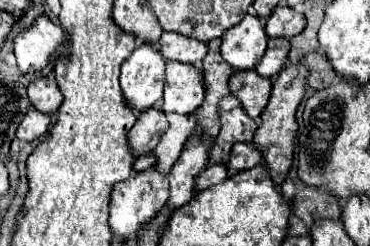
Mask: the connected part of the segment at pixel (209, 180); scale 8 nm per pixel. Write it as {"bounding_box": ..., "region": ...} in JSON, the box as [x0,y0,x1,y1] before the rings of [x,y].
{"bounding_box":[197,163,227,191],"region":[[[225,163],[209,165],[205,171],[201,171],[201,175],[197,175],[197,191],[203,191],[203,189],[217,185],[217,183],[223,183],[225,179],[227,179]]]}

